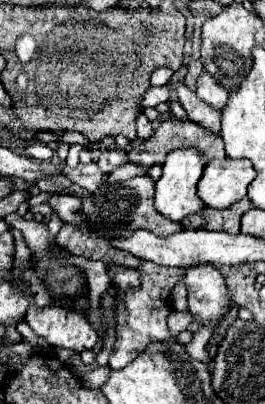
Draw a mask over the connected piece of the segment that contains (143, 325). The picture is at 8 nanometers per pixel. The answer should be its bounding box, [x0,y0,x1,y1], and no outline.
[108,260,193,370]

